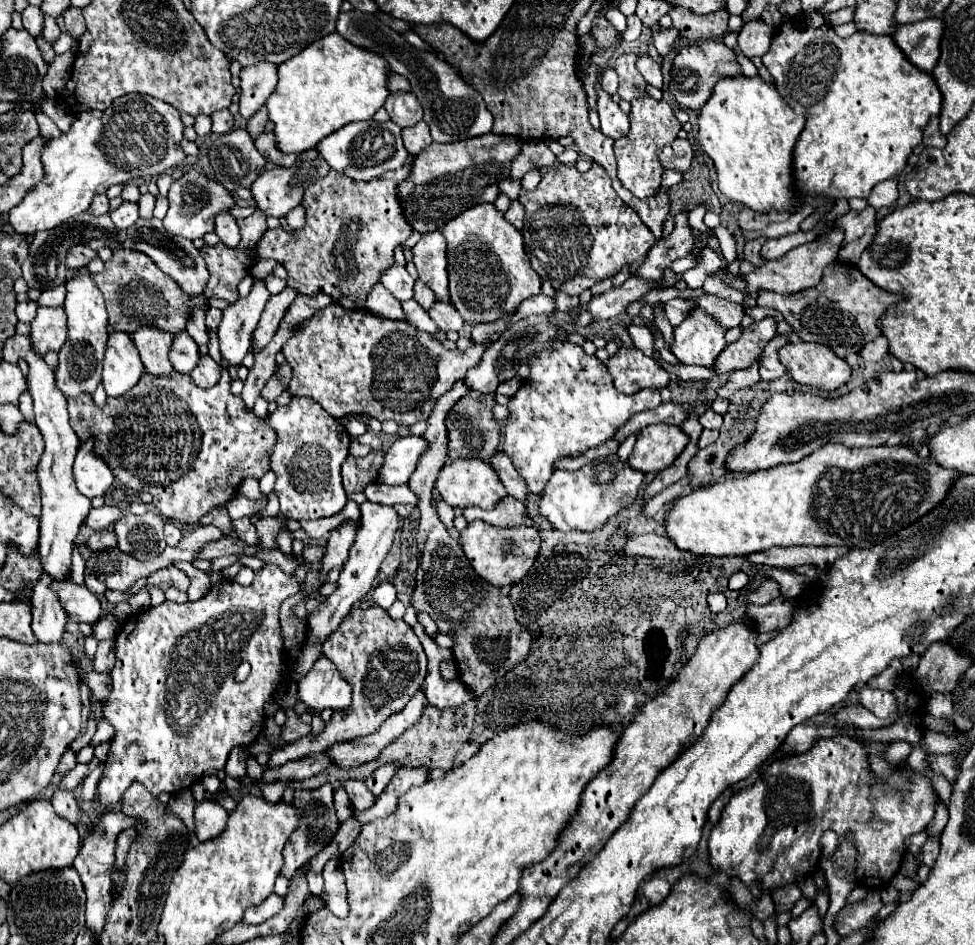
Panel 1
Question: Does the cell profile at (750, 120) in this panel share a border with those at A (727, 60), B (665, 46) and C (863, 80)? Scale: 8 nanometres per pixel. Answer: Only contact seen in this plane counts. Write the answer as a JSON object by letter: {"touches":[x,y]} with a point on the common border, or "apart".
{"A":{"touches":[715,84]},"B":"apart","C":{"touches":[797,138]}}

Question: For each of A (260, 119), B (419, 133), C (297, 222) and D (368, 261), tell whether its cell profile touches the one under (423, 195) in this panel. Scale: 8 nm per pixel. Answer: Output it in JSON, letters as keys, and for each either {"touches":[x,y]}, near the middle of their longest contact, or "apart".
{"A":"apart","B":{"touches":[423,149]},"C":"apart","D":{"touches":[400,201]}}

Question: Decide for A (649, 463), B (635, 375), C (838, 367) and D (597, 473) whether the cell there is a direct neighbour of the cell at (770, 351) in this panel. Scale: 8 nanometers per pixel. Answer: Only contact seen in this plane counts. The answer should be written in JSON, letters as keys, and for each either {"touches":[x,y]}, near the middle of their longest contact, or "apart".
{"A":"apart","B":"apart","C":{"touches":[779,358]},"D":"apart"}

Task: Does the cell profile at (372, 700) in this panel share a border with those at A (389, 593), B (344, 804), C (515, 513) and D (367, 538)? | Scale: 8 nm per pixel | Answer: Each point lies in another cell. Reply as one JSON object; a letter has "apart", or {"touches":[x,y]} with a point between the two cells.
{"A":{"touches":[379,606]},"B":"apart","C":"apart","D":{"touches":[334,631]}}

